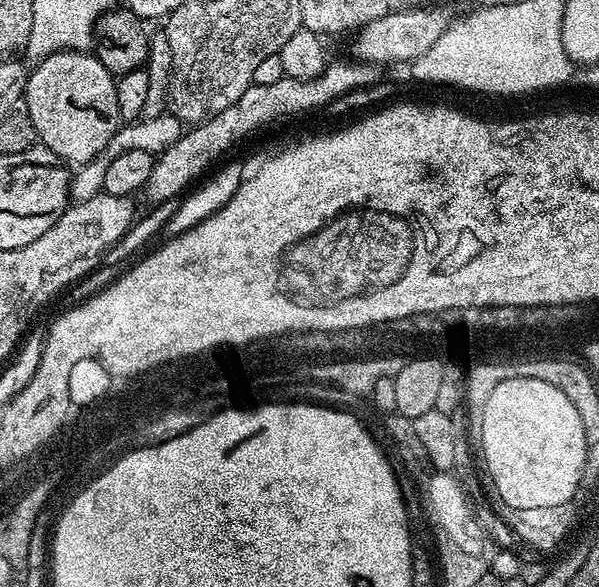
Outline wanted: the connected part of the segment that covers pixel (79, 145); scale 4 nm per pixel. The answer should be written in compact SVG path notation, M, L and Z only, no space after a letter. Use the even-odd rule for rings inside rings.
M88 50L56 52L39 61L28 73L22 101L34 124L37 141L72 166L101 155L122 126L116 82L117 77Z

